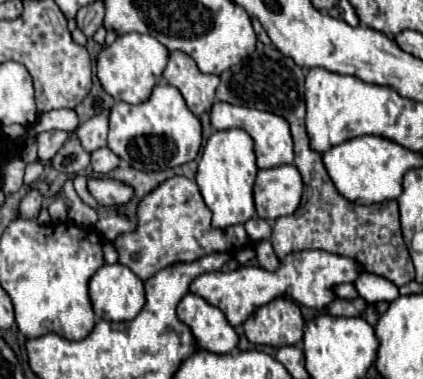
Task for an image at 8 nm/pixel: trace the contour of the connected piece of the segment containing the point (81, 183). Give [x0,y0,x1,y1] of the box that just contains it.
[73,174,99,210]

